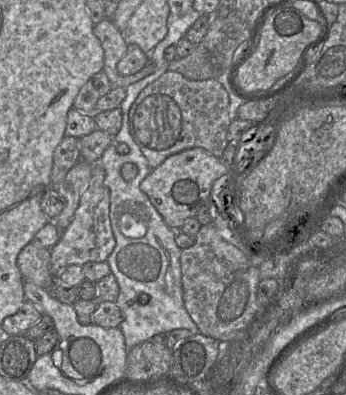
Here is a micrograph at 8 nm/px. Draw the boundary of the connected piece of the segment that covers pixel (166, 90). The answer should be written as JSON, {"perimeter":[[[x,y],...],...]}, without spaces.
{"perimeter":[[[166,71],[154,82],[147,85],[137,96],[128,112],[130,134],[154,169],[168,156],[193,147],[205,149],[220,158],[228,144],[229,94],[217,79],[190,80],[178,72]]]}

